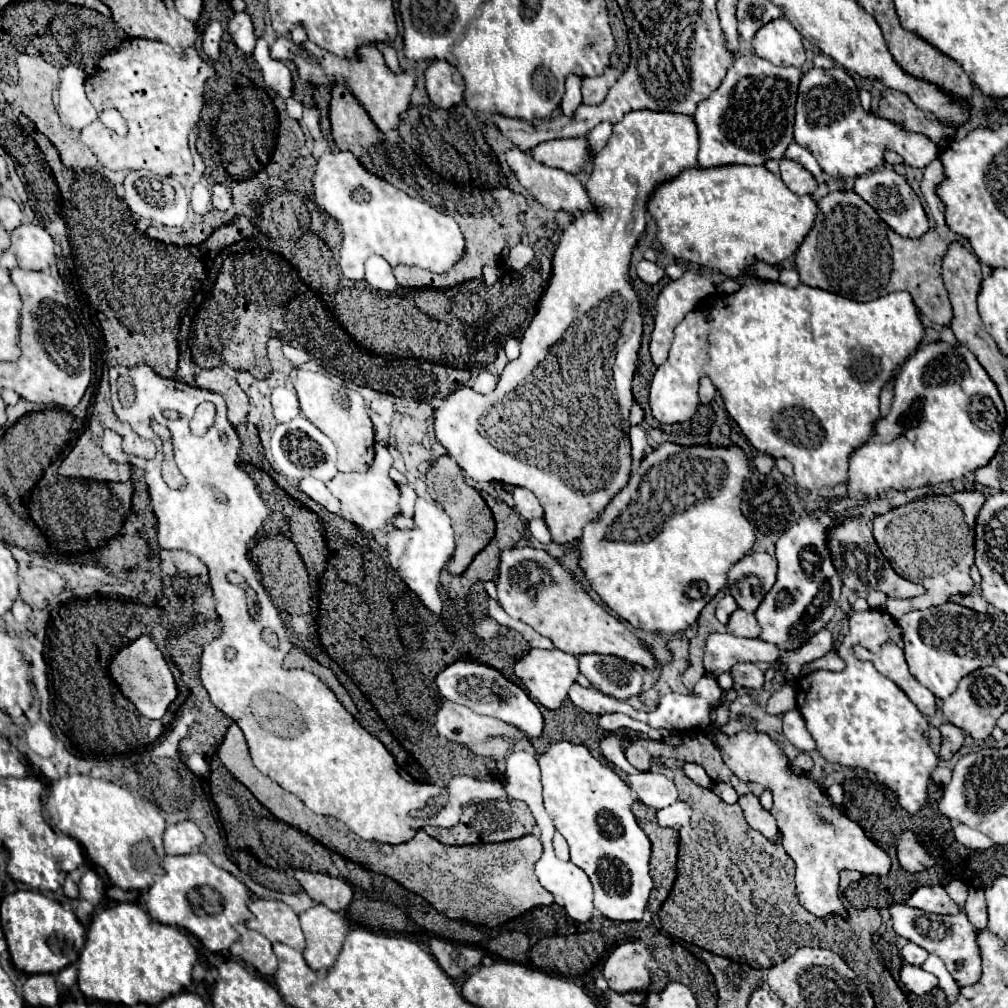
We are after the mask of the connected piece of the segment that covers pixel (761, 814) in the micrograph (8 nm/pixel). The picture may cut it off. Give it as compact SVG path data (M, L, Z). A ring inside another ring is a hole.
M745 794L737 802L739 802L741 810L743 810L743 816L745 816L747 824L753 830L761 832L765 838L769 838L771 842L777 842L777 824L775 824L775 818L767 810L763 810L763 806L759 804L759 798L753 796L753 794Z

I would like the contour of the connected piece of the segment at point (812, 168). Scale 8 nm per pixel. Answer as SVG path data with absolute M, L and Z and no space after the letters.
M791 144L789 148L787 148L787 152L785 152L785 156L787 158L791 158L791 160L795 160L795 162L799 162L799 164L803 164L813 176L819 176L823 170L821 170L821 166L817 164L817 160L813 158L813 154L807 150L807 148L803 148L803 146L799 146L799 144Z

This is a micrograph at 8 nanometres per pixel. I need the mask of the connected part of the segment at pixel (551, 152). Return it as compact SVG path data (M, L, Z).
M585 138L549 140L549 142L535 146L531 150L531 156L549 168L559 168L569 174L583 172L585 164L591 160Z

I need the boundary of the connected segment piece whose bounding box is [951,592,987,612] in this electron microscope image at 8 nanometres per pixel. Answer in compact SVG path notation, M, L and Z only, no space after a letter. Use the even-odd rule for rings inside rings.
M977 592L967 594L967 596L955 596L951 600L957 602L957 604L961 604L961 606L967 606L967 608L971 608L975 612L987 612L987 602Z

